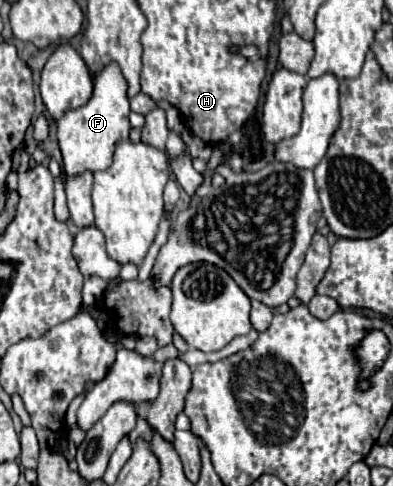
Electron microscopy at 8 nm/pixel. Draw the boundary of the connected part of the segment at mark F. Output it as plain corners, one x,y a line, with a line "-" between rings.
110,63
100,75
96,75
92,99
84,107
70,109
62,119
58,119
58,143
64,159
64,173
68,177
74,177
82,175
82,171
106,171
112,163
116,143
128,139
128,113
130,101
126,95
126,81
120,73
120,67
116,63

